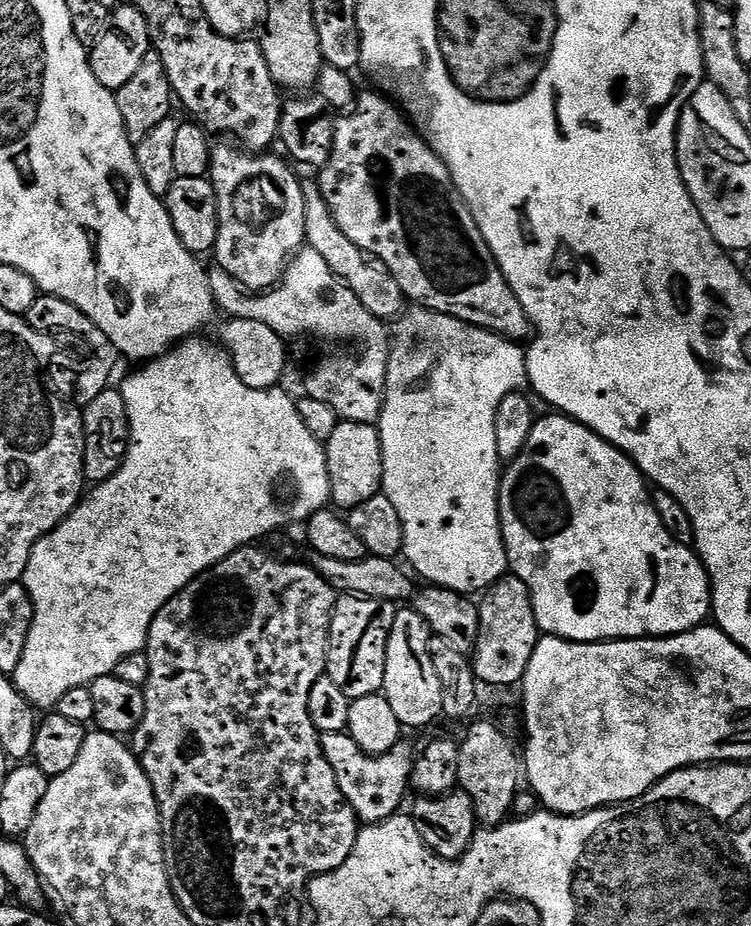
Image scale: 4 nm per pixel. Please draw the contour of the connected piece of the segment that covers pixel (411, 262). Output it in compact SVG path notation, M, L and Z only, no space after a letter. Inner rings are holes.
M379 91L355 97L354 107L335 121L332 153L319 169L318 183L326 206L332 208L338 230L364 252L386 262L390 274L413 305L458 318L474 328L496 332L509 340L519 341L522 309L514 290L506 282L490 246L482 238L472 211L456 189L444 161L420 137L399 107Z

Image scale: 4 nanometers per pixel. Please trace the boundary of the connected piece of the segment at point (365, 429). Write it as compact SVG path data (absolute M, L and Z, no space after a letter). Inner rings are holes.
M339 421L325 443L325 452L332 484L332 500L337 509L353 508L366 502L367 498L379 495L383 487L384 471L380 434L375 425Z

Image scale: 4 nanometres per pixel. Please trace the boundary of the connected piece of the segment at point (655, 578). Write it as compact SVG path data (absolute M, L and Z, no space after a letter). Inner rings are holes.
M563 414L551 415L541 415L537 419L536 425L530 430L530 438L526 438L526 446L522 446L520 453L503 469L500 477L500 529L508 555L508 567L511 575L517 576L528 588L536 624L541 633L561 636L564 640L573 640L575 644L598 644L602 640L643 640L658 636L677 636L692 628L701 627L712 611L712 585L708 571L689 545L680 544L668 533L666 526L662 526L662 518L658 518L652 505L650 488L644 473L626 453L620 452L578 421Z

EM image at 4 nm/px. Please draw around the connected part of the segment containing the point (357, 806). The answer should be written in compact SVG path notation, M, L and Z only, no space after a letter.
M325 732L321 735L320 745L326 762L330 762L334 770L334 778L338 778L338 790L342 790L361 825L381 824L401 811L400 799L404 791L409 791L414 763L414 748L412 752L407 742L396 744L381 756L363 752L347 732Z

